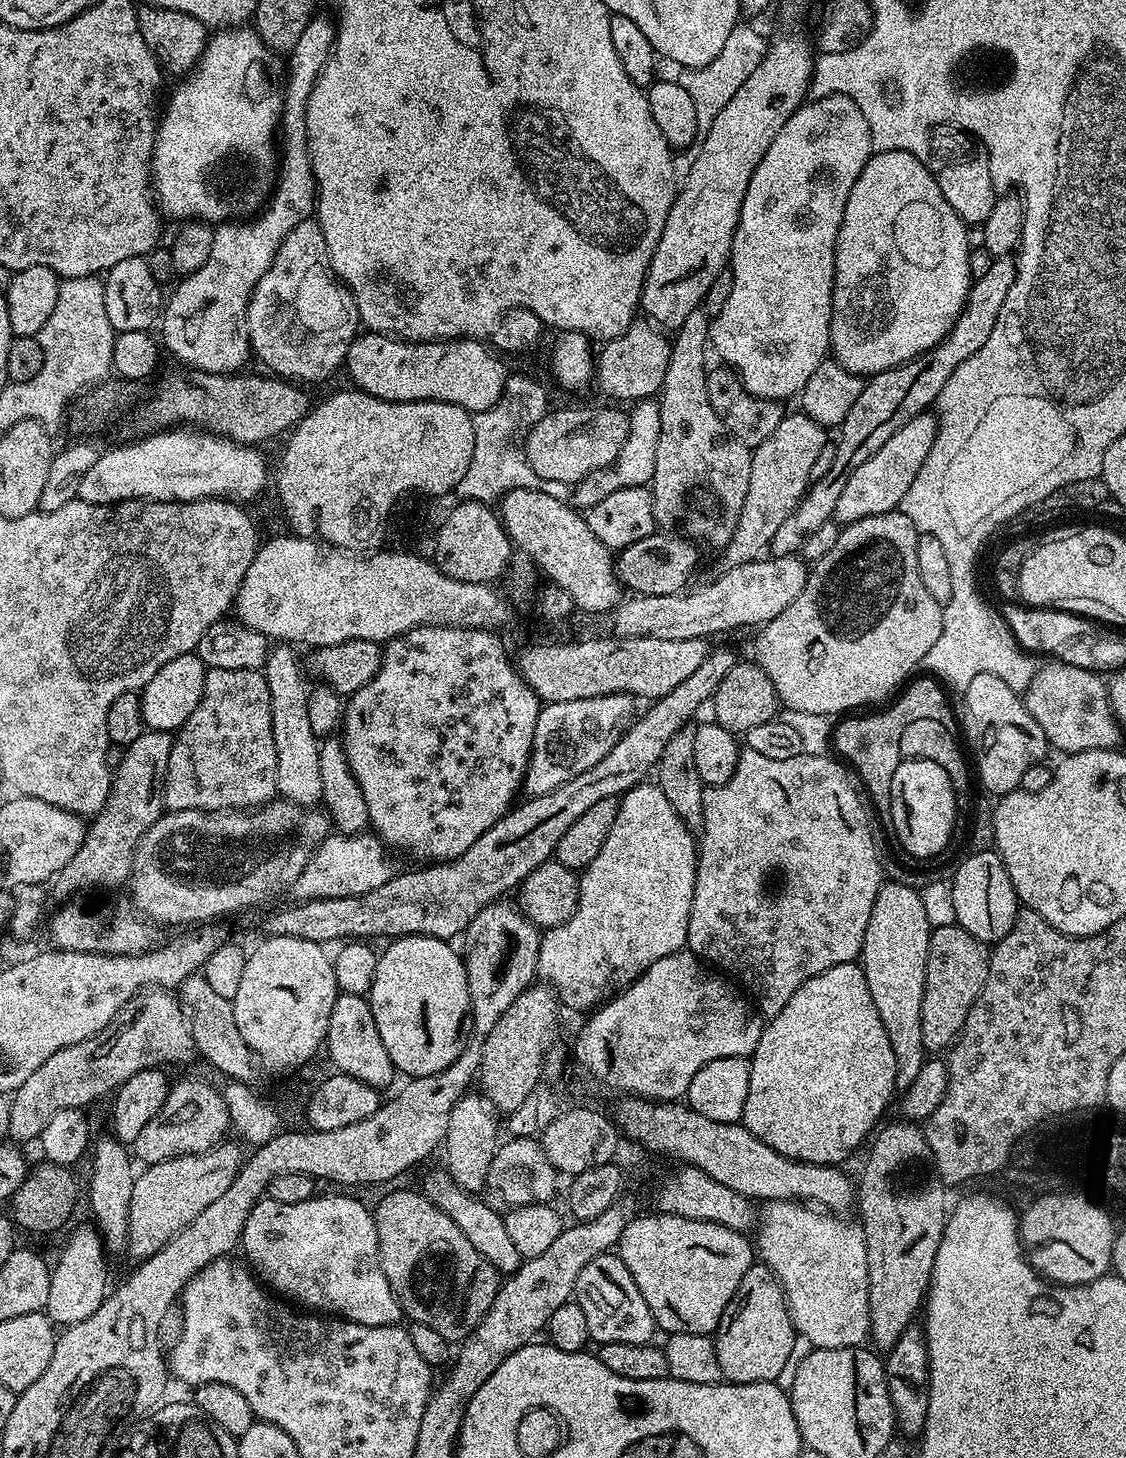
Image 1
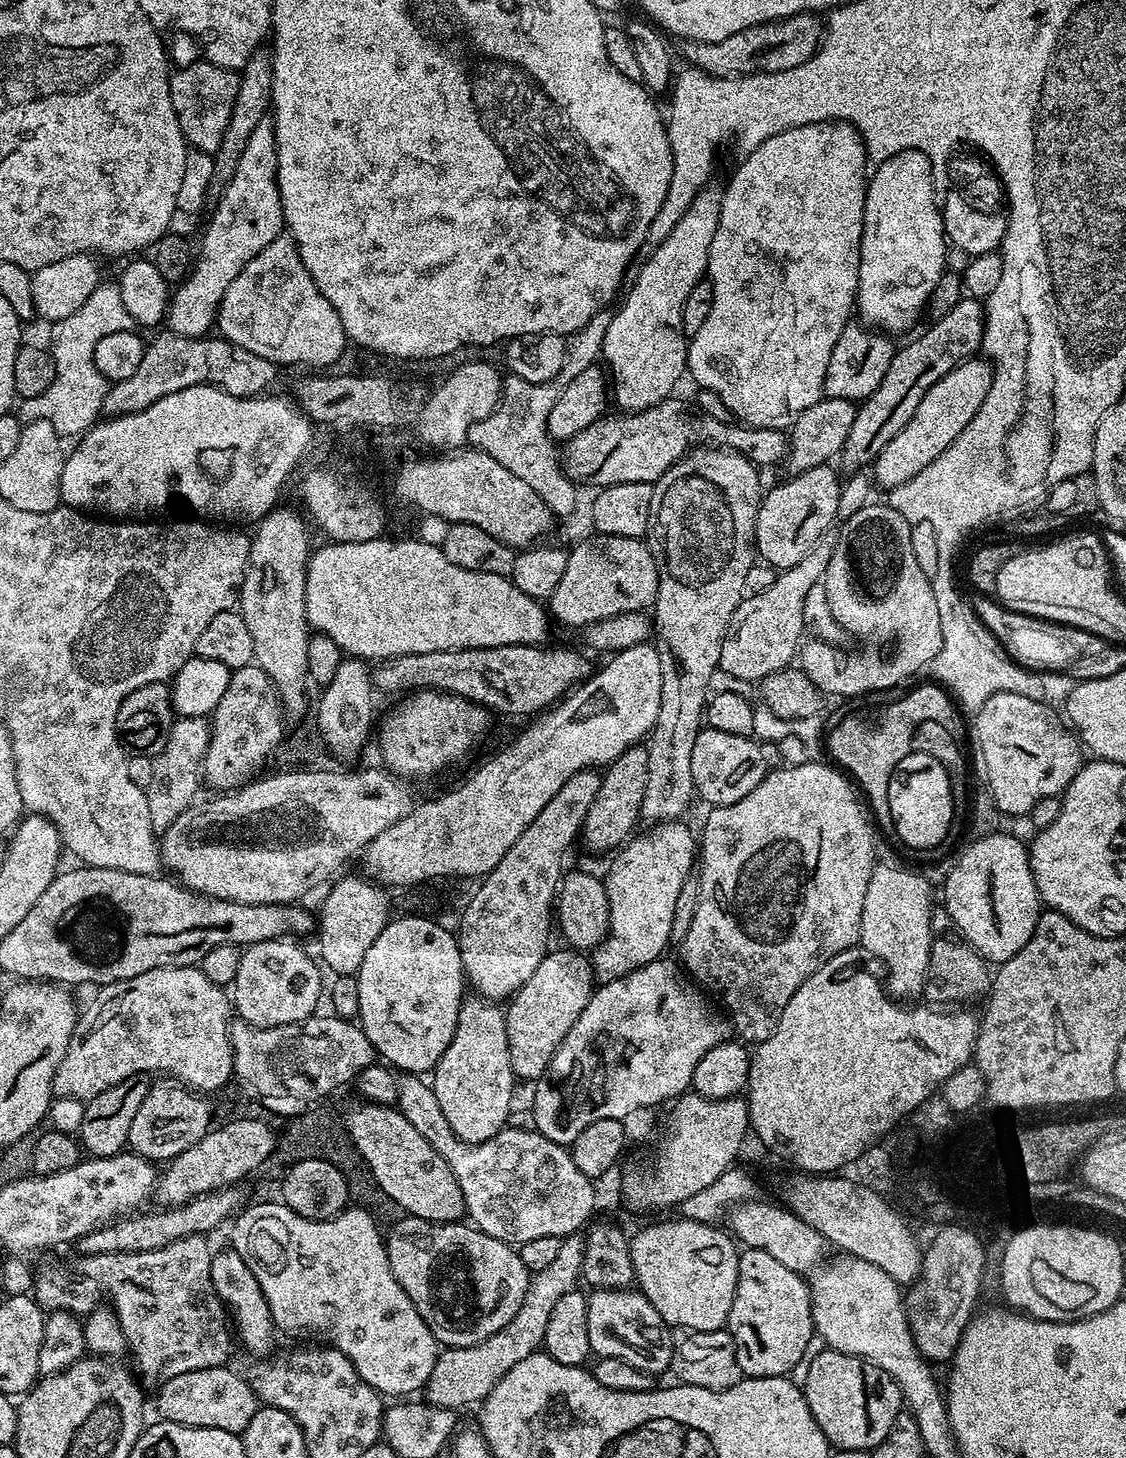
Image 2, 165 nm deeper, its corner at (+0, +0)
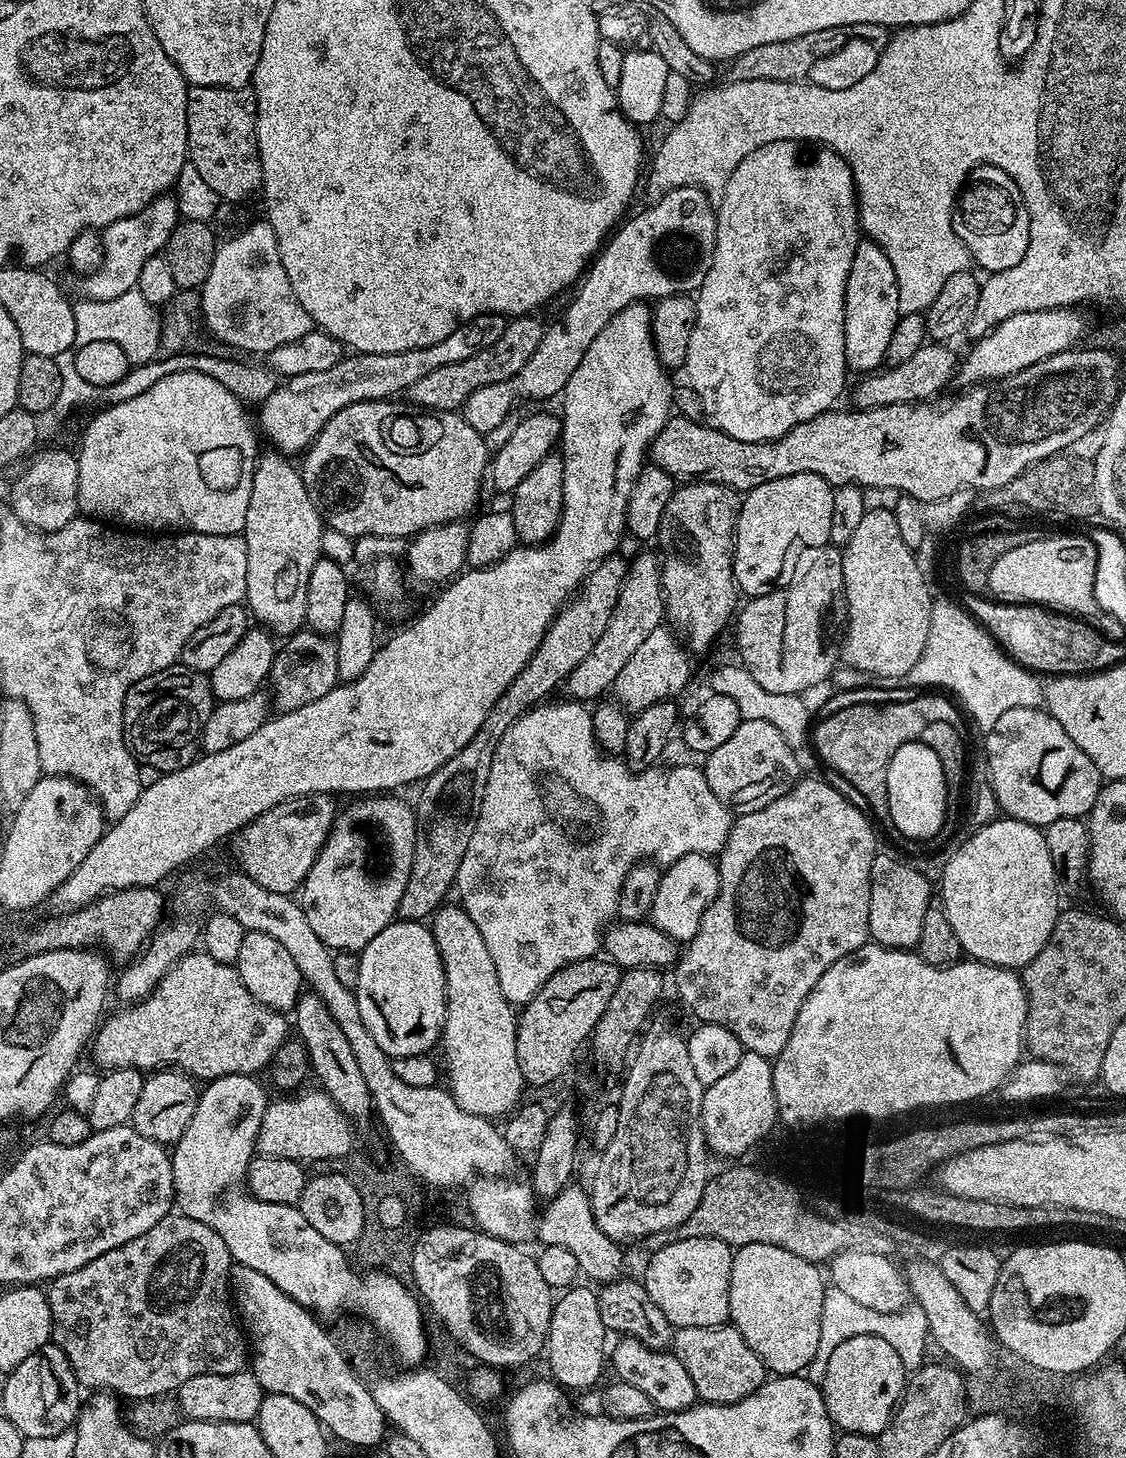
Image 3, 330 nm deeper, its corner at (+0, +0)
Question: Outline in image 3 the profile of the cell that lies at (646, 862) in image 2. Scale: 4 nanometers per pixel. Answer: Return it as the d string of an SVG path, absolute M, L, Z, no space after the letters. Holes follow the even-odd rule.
M695 852L678 858L663 869L658 894L650 913L651 923L661 928L671 940L687 942L698 934L706 910L720 889L720 869L710 856Z

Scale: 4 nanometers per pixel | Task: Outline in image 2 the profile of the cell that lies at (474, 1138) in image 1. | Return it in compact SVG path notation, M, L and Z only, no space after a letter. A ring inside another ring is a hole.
M465 999L461 1004L454 1038L430 1076L431 1088L450 1129L468 1144L486 1142L506 1127L507 1116L514 1109L512 1091L518 1085L510 1066L505 1009L499 1003L475 999Z

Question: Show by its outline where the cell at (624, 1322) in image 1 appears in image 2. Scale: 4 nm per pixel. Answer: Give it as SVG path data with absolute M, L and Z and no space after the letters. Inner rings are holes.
M595 1289L588 1296L586 1327L590 1330L590 1346L597 1357L622 1358L622 1362L630 1362L630 1366L653 1374L667 1373L672 1367L673 1329L639 1290Z

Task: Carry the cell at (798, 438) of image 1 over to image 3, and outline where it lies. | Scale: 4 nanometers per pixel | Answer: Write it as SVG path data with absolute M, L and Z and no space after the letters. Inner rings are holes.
M926 342L910 358L910 362L902 362L893 368L885 367L865 375L856 384L852 392L852 400L857 409L877 408L878 406L894 406L895 404L915 404L928 402L947 386L958 372L958 356L951 352L944 342Z

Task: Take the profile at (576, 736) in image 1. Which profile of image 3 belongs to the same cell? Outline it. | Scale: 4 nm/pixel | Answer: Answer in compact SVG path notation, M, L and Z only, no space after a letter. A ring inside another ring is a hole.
M671 627L656 628L646 638L646 642L642 642L642 646L634 650L630 662L622 666L622 674L618 674L614 685L615 699L629 713L635 714L646 710L646 706L654 706L654 702L679 697L679 692L688 684L688 671L692 668L691 658L693 659L689 649Z

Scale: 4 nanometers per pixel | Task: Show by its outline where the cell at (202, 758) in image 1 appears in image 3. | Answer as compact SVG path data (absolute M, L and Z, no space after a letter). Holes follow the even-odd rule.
M301 630L287 637L277 651L272 663L270 696L280 712L298 710L298 706L306 706L306 702L318 702L318 698L330 694L330 690L336 688L339 680L335 639L331 636L320 636L311 630Z

